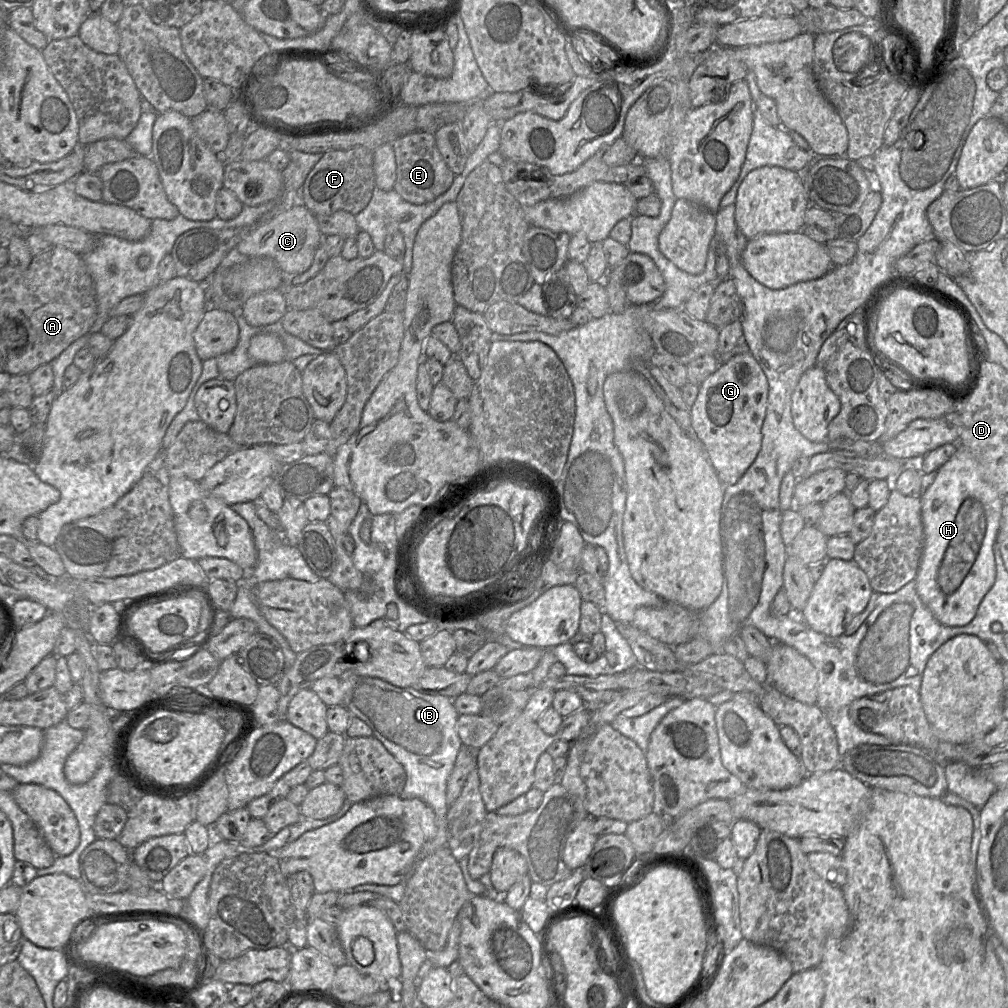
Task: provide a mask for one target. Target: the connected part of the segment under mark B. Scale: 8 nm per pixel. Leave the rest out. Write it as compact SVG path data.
M346 674L341 679L343 691L343 706L351 713L364 721L376 737L394 758L404 767L407 779L400 797L403 799L421 799L429 805L436 816L437 832L417 855L417 863L430 856L435 850L447 846L447 812L446 802L447 781L454 767L457 755L462 748L461 740L457 733L457 720L459 717L453 705L453 699L442 695L424 694L412 687L401 688L394 686L380 678Z

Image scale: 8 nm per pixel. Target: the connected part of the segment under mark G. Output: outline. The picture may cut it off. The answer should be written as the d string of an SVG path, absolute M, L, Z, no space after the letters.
M749 352L721 363L717 371L699 387L698 397L690 409L692 425L719 480L726 487L741 478L761 449L761 429L768 404L768 380Z

